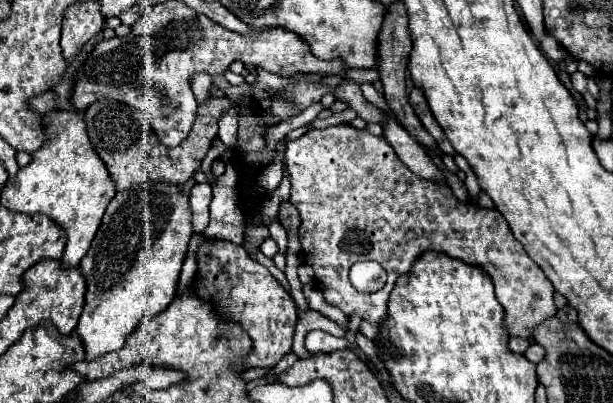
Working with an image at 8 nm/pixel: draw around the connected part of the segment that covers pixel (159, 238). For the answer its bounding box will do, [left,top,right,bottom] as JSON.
[76,182,192,358]

